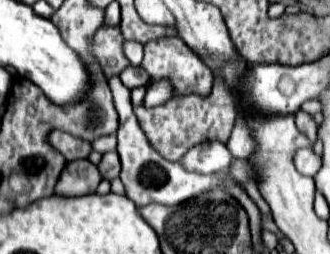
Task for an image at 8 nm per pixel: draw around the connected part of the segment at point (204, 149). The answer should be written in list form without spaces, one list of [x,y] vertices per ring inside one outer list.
[[[208,141],[192,147],[180,163],[188,171],[196,173],[216,173],[216,171],[228,171],[230,165],[236,161],[236,157],[230,155],[226,143],[220,141]]]

